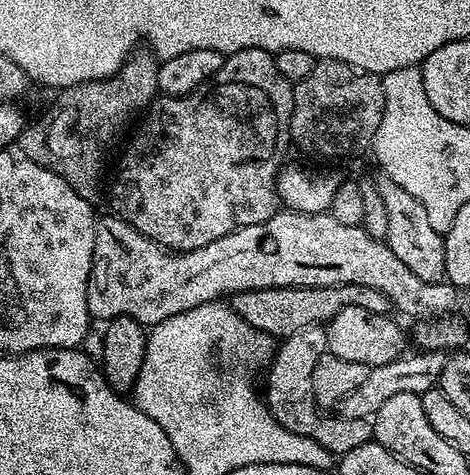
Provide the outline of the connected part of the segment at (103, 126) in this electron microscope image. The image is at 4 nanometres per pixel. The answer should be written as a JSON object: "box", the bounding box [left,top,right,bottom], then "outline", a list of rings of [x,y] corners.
{"box":[16,50,160,202],"outline":[[[143,50],[131,53],[110,78],[86,81],[59,90],[44,115],[29,122],[19,135],[16,142],[19,154],[60,175],[85,201],[97,202],[105,182],[106,149],[121,135],[131,115],[148,109],[158,95],[160,63],[153,52]]]}

